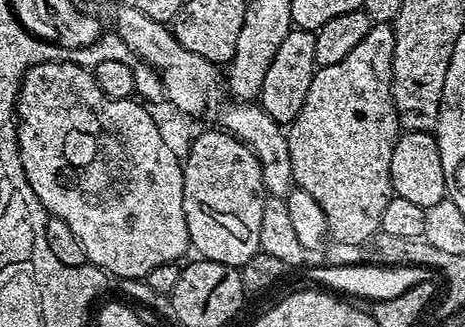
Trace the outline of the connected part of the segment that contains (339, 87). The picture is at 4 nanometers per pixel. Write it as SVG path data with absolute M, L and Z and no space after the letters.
M387 23L372 24L369 35L365 35L365 39L361 39L361 43L357 43L357 47L353 47L353 51L349 51L349 55L345 55L345 59L341 59L338 63L329 63L328 65L321 65L316 68L313 75L313 83L309 83L309 92L305 94L305 104L301 106L301 111L297 111L297 119L293 119L286 130L294 184L300 189L309 191L309 195L313 195L313 199L317 199L317 207L321 207L321 211L325 215L325 223L327 224L330 240L337 245L360 245L368 241L375 233L380 232L381 214L385 212L385 207L393 195L391 191L389 163L393 159L395 140L401 132L399 120L397 119L397 111L393 103L393 91L391 90L391 84L393 83L394 46L394 28Z

